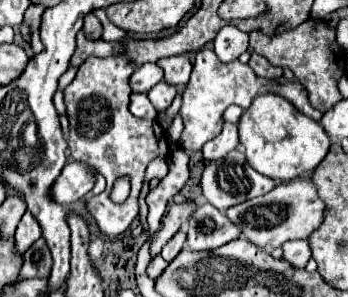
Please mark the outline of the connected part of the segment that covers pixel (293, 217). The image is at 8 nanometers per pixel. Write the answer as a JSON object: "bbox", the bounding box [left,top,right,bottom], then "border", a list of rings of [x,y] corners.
{"bbox":[226,172,326,248],"border":[[[310,172],[302,178],[278,184],[272,192],[268,192],[264,196],[258,196],[258,198],[242,202],[238,206],[232,206],[232,208],[228,208],[226,214],[250,242],[254,242],[260,248],[264,248],[266,244],[276,248],[282,242],[310,236],[310,232],[314,232],[322,224],[324,210],[326,210],[326,204],[318,198],[318,192],[312,184],[312,172]]]}

